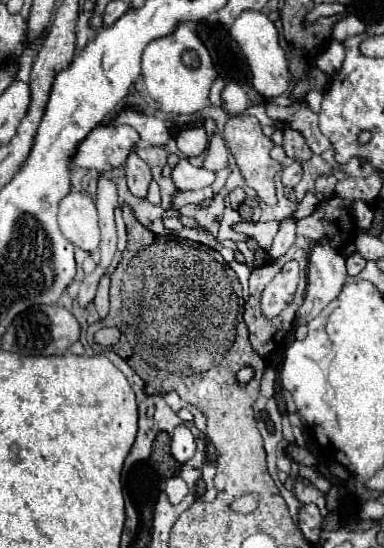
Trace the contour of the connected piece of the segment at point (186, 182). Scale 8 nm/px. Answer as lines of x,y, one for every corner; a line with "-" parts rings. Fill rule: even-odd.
181,159
177,167
173,169
173,183
179,191
189,191
189,189
203,189
215,181
215,173
207,169
197,169
193,167
187,159

